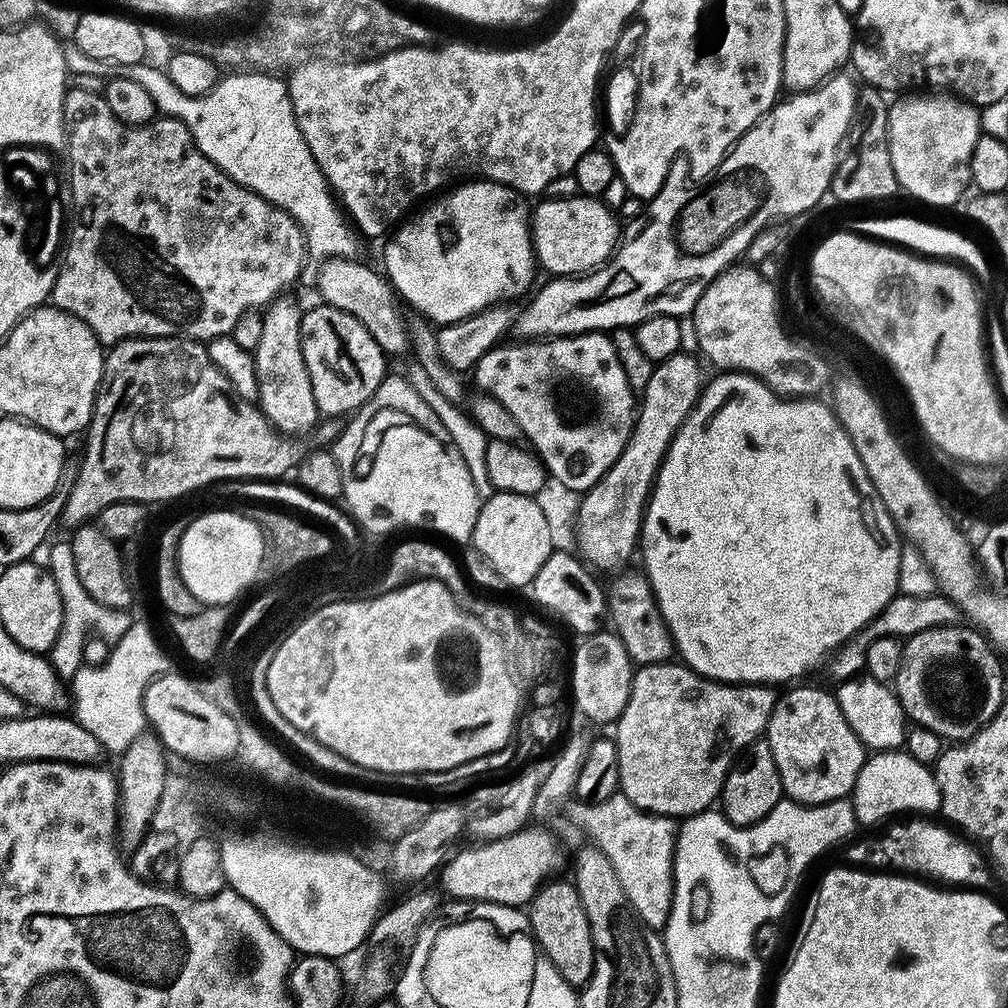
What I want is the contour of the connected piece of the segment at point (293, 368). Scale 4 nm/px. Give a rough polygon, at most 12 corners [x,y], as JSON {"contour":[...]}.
{"contour":[[278,298],[253,352],[257,403],[287,436],[319,423],[301,309]]}

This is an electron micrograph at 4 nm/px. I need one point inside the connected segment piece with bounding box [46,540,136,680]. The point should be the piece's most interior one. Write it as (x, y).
(83, 616)

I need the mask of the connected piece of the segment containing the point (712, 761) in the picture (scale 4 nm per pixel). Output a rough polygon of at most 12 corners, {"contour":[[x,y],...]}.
{"contour":[[641,663],[615,721],[619,791],[717,803],[777,693]]}

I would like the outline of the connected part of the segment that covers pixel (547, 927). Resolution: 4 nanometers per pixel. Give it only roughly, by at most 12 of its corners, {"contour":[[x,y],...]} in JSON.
{"contour":[[571,879],[527,905],[528,925],[570,985],[588,983],[594,942]]}

